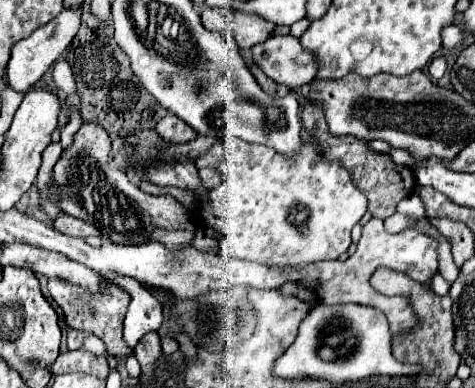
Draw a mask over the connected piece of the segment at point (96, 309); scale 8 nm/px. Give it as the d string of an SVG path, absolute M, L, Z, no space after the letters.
M49 279L49 293L59 303L59 307L63 309L69 327L97 335L107 345L107 351L113 357L129 355L129 349L127 349L127 345L123 341L123 319L125 319L129 301L131 301L129 293L125 293L119 287L107 287L105 293L91 295L91 293L83 291L81 287L75 287L75 285L59 281L59 279Z

